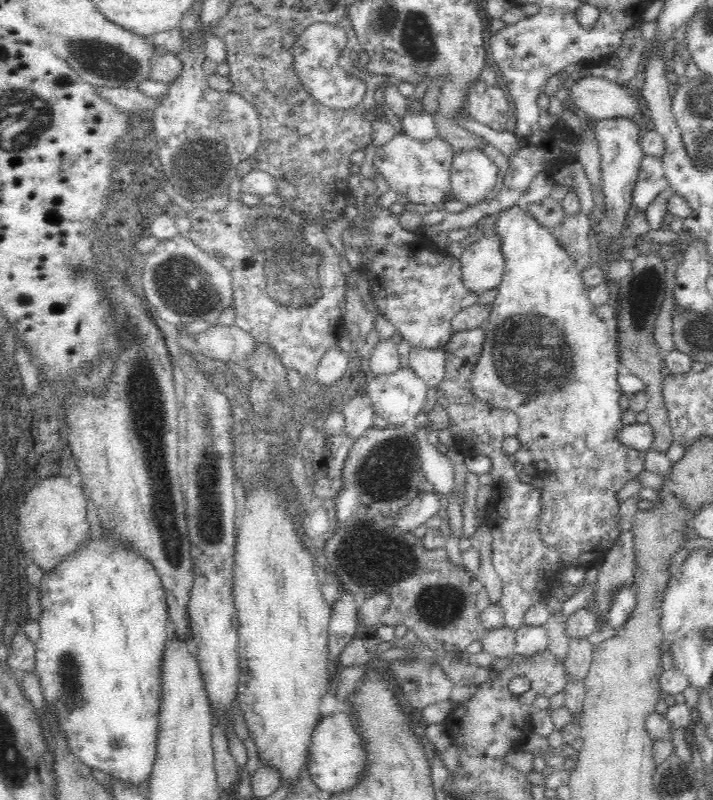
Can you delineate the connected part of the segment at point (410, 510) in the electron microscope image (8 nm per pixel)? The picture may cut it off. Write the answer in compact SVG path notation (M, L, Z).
M436 492L425 493L400 509L395 516L395 526L401 532L411 532L420 524L432 518L440 509L440 498Z

